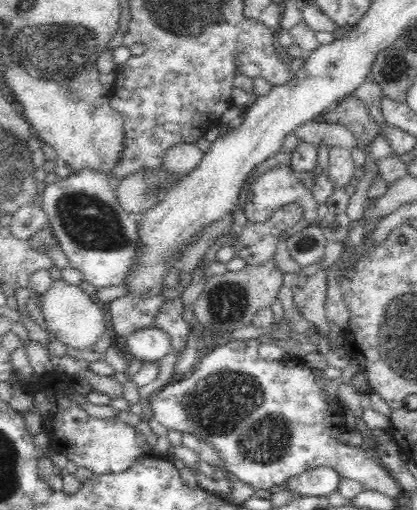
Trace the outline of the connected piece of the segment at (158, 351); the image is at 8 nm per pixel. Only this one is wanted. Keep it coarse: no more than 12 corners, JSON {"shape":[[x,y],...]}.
{"shape":[[152,326],[132,331],[122,345],[142,361],[172,352],[170,338]]}

